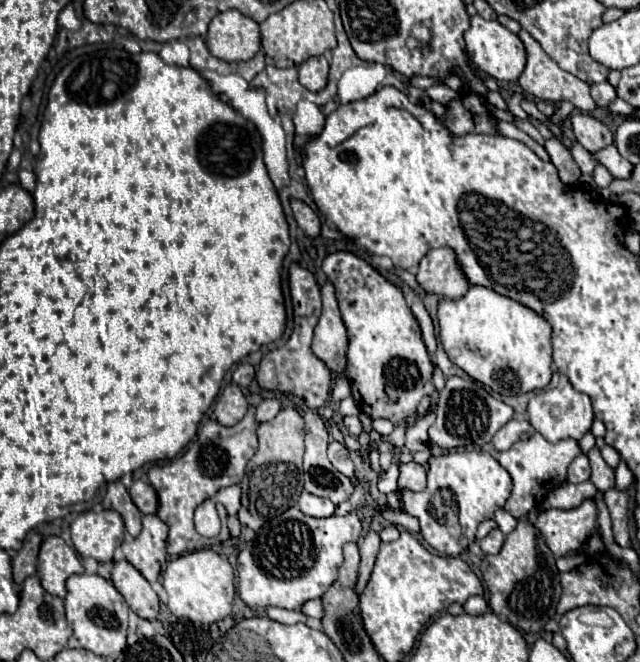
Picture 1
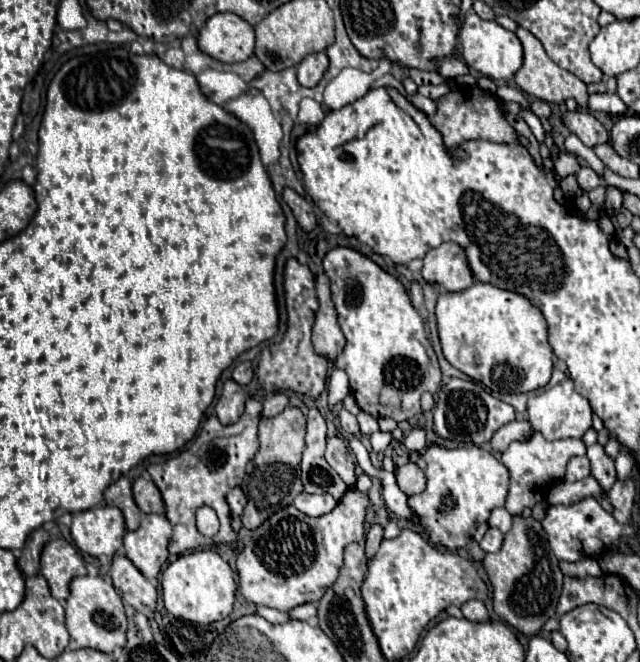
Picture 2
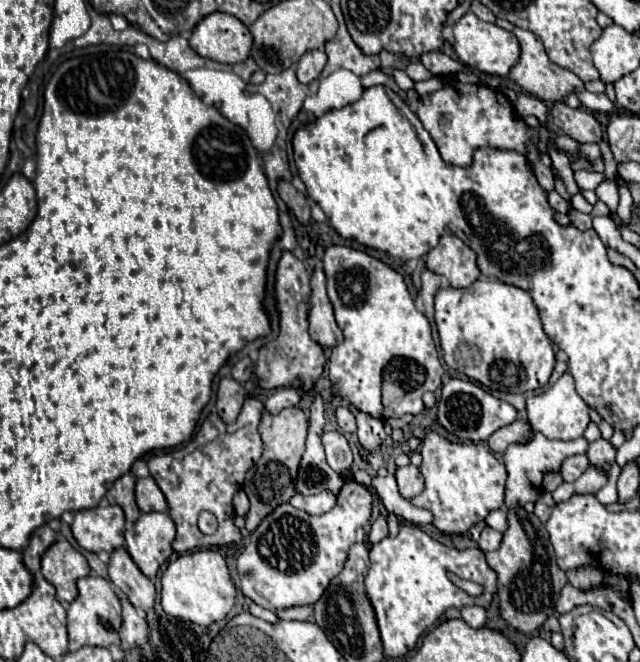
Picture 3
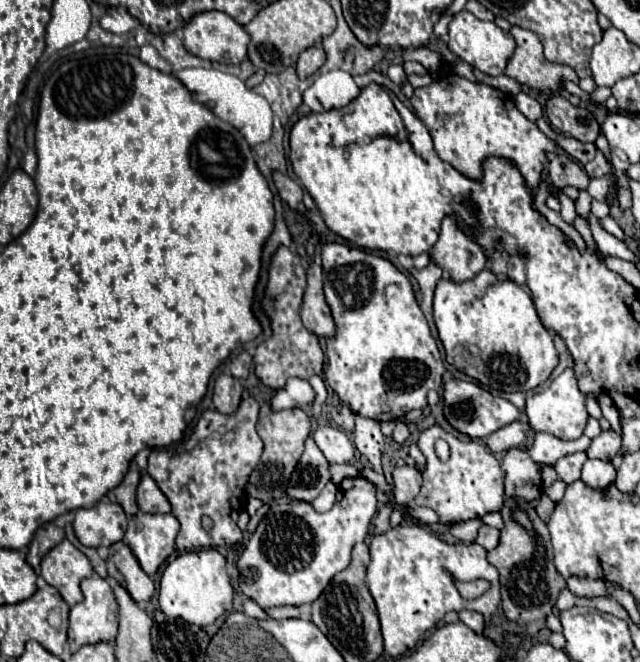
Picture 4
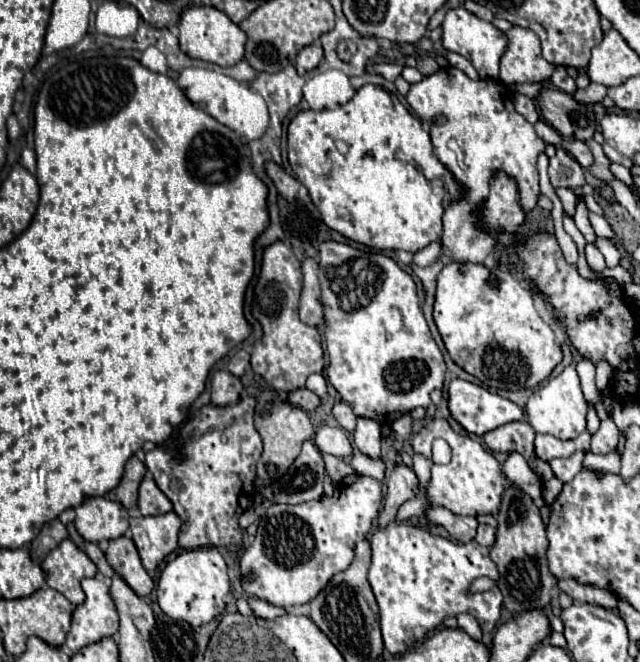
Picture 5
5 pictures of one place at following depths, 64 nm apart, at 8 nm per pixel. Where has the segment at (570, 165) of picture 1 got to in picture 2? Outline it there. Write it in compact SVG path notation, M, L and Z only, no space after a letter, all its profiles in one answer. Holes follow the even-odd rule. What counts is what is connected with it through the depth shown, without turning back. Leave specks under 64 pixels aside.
M554 146L552 148L552 152L556 152L558 156L556 156L556 170L558 170L558 174L564 178L564 176L568 176L568 174L576 174L578 170L580 170L580 164L578 164L578 158L574 156L574 154L568 154L568 152L558 152L558 148Z

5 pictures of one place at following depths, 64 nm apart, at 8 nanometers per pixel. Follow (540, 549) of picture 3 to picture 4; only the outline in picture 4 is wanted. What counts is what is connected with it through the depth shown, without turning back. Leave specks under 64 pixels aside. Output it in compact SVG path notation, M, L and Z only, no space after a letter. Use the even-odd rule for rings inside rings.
M520 496L504 498L500 514L504 520L504 528L500 530L498 546L488 552L488 562L494 564L500 572L504 614L514 622L524 622L524 624L544 620L552 612L560 590L566 588L566 580L554 570L554 556L548 528L538 518L536 508Z

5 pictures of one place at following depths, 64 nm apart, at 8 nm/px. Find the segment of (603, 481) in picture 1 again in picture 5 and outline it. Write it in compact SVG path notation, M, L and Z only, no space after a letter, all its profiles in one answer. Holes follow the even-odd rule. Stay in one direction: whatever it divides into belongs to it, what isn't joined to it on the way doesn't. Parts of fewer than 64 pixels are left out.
M606 418L600 422L600 428L596 434L592 434L590 450L594 454L608 454L618 446L618 428L612 418Z

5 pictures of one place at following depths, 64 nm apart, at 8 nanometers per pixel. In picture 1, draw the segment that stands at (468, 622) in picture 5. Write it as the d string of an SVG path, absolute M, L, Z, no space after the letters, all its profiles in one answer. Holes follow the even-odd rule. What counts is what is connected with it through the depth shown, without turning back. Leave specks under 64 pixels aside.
M470 596L468 602L464 604L464 612L472 614L472 616L480 616L480 614L488 612L488 604L482 596Z

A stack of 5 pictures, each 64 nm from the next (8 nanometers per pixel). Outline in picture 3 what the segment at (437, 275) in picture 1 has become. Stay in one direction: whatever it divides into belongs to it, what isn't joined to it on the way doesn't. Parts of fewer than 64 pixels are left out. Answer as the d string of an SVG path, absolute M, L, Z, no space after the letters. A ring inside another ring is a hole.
M452 234L442 236L438 246L426 254L426 266L436 274L446 276L448 284L454 288L470 286L480 278L476 252Z

